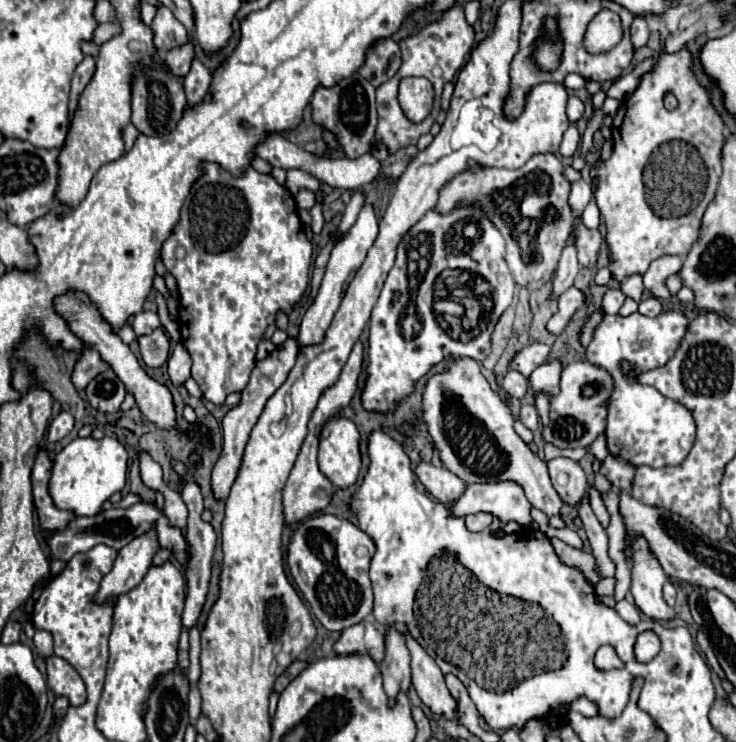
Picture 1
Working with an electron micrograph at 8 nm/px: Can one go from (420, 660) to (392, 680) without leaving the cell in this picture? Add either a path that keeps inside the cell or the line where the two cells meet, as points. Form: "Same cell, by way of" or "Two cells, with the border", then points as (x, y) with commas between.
Two cells, with the border (403, 628), (402, 633), (405, 639), (405, 644), (406, 647), (409, 649), (411, 657), (410, 667), (412, 674), (412, 685)

